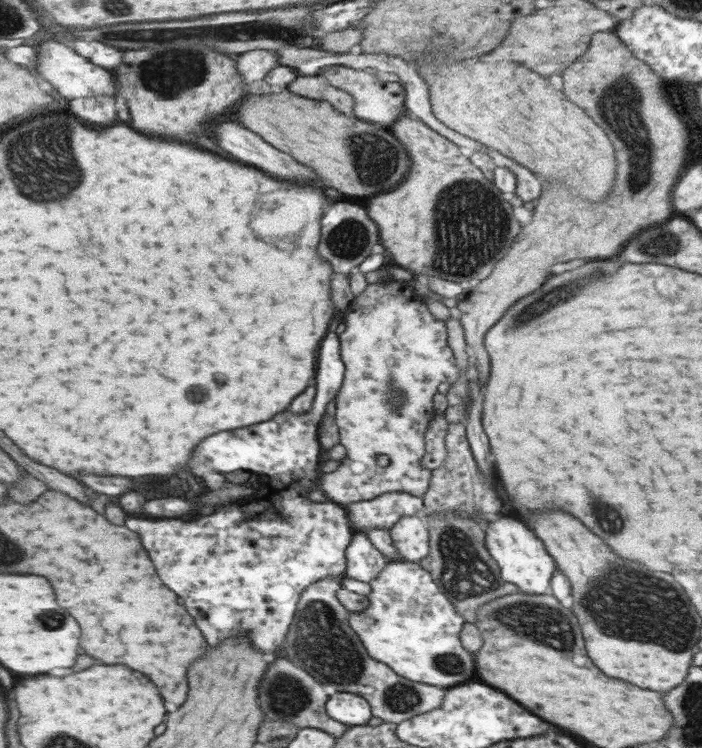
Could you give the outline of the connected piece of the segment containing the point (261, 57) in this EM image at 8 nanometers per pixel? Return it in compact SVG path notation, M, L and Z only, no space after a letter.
M257 49L243 53L238 58L239 74L247 84L264 80L265 75L279 65L279 56L273 50Z

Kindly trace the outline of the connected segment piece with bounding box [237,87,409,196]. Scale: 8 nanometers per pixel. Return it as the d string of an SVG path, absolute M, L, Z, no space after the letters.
M282 87L268 94L247 94L237 109L239 110L238 119L243 126L259 133L266 142L278 150L311 167L315 174L325 180L331 188L343 194L367 196L367 194L379 194L379 192L387 193L407 172L409 162L407 162L405 150L389 132L385 132L379 124L367 124L353 116L345 117L337 110L333 110L329 102L297 96Z

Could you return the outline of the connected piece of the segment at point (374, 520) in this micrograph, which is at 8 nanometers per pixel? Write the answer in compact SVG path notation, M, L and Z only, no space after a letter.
M399 491L381 493L371 500L345 505L352 530L363 533L369 528L388 530L399 517L415 515L420 509L423 509L422 497Z

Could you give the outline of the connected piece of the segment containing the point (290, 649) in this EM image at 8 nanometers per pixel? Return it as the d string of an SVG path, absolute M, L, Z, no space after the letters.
M323 578L305 590L297 603L293 619L295 622L291 623L286 634L287 646L283 646L285 656L291 658L295 666L311 670L315 678L319 678L319 682L335 684L337 692L349 692L367 698L367 702L371 702L371 710L375 710L375 718L380 718L383 722L396 725L411 717L438 709L445 700L445 690L420 682L411 682L411 679L395 674L385 664L376 662L365 654L366 649L361 639L350 627L349 612L338 602L337 593L340 588L340 580Z

